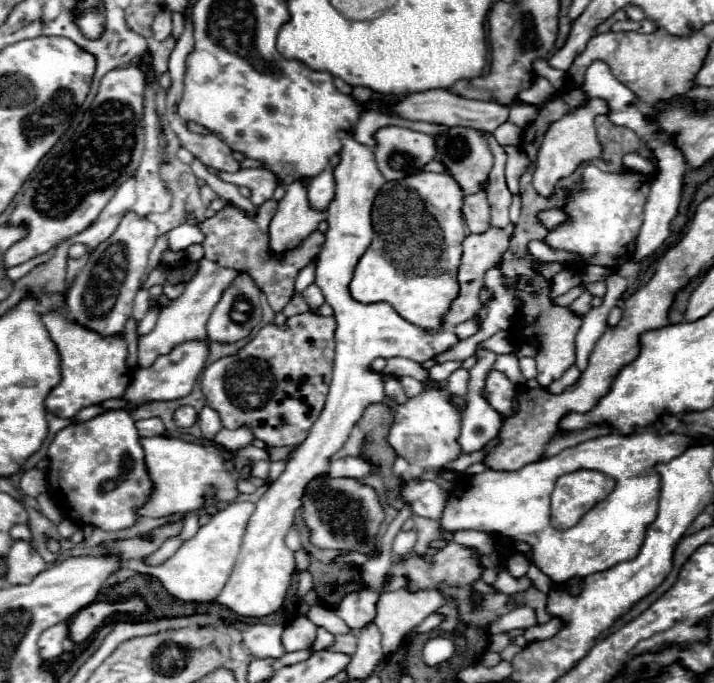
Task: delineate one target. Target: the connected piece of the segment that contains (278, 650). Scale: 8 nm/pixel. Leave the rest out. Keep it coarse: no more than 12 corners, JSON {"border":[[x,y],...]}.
{"border":[[239,625],[257,659],[283,657],[283,625]]}

